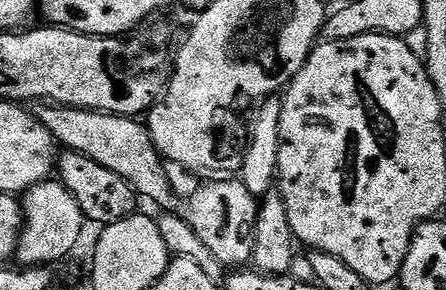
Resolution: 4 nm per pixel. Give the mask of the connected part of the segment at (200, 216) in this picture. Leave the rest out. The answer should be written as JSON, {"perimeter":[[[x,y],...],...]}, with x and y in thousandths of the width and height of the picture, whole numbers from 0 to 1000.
{"perimeter":[[[112,352],[90,372],[96,376],[83,386],[85,424],[110,448],[126,500],[191,531],[191,545],[209,545],[209,559],[235,572],[235,586],[271,600],[271,614],[280,614],[280,628],[289,628],[289,641],[298,641],[318,686],[323,676],[359,703],[365,731],[383,731],[424,766],[424,779],[442,793],[442,821],[469,848],[478,890],[487,890],[502,928],[536,931],[565,907],[583,693],[545,638],[543,617],[482,614],[475,634],[455,634],[433,652],[422,676],[408,676],[392,662],[377,555],[352,521],[336,455],[309,410],[253,400],[244,386],[204,386],[195,372],[150,372],[141,359]]]}

